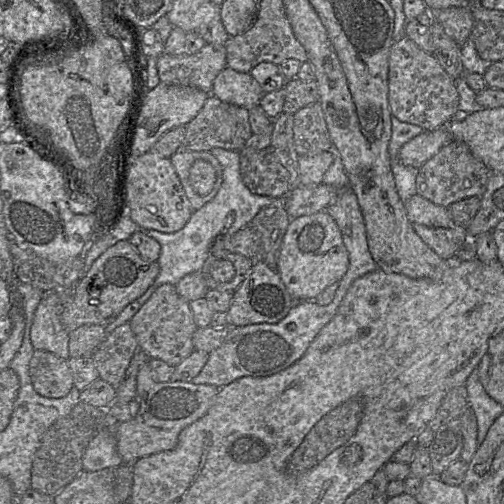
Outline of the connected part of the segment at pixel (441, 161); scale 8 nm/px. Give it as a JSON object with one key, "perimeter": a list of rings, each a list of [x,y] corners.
{"perimeter":[[[453,140],[419,168],[416,194],[435,205],[448,208],[451,204],[466,198],[481,198],[486,191],[490,173],[485,164],[472,155],[466,144]]]}

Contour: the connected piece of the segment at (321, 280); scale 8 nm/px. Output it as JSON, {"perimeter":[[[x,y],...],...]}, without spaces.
{"perimeter":[[[326,211],[292,219],[284,235],[276,271],[294,300],[312,301],[347,272],[349,256],[341,232]]]}

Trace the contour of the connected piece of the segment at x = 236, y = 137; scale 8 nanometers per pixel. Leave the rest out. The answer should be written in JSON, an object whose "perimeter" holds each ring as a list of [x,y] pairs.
{"perimeter":[[[209,95],[199,113],[186,125],[182,149],[210,152],[213,148],[240,151],[253,135],[249,124],[249,109],[222,102]]]}

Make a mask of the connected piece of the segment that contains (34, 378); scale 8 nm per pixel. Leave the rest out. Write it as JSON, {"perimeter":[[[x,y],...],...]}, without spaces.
{"perimeter":[[[34,351],[29,376],[34,390],[46,398],[65,397],[74,387],[68,361],[48,351]]]}

